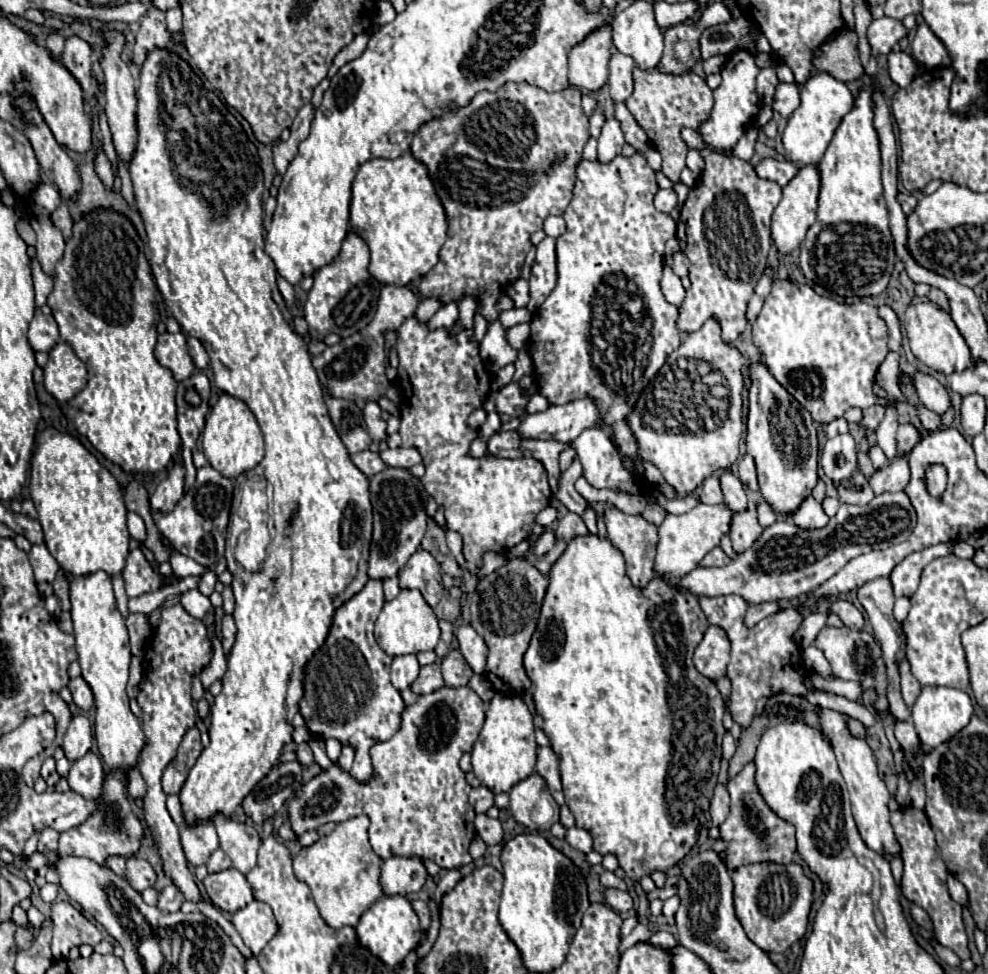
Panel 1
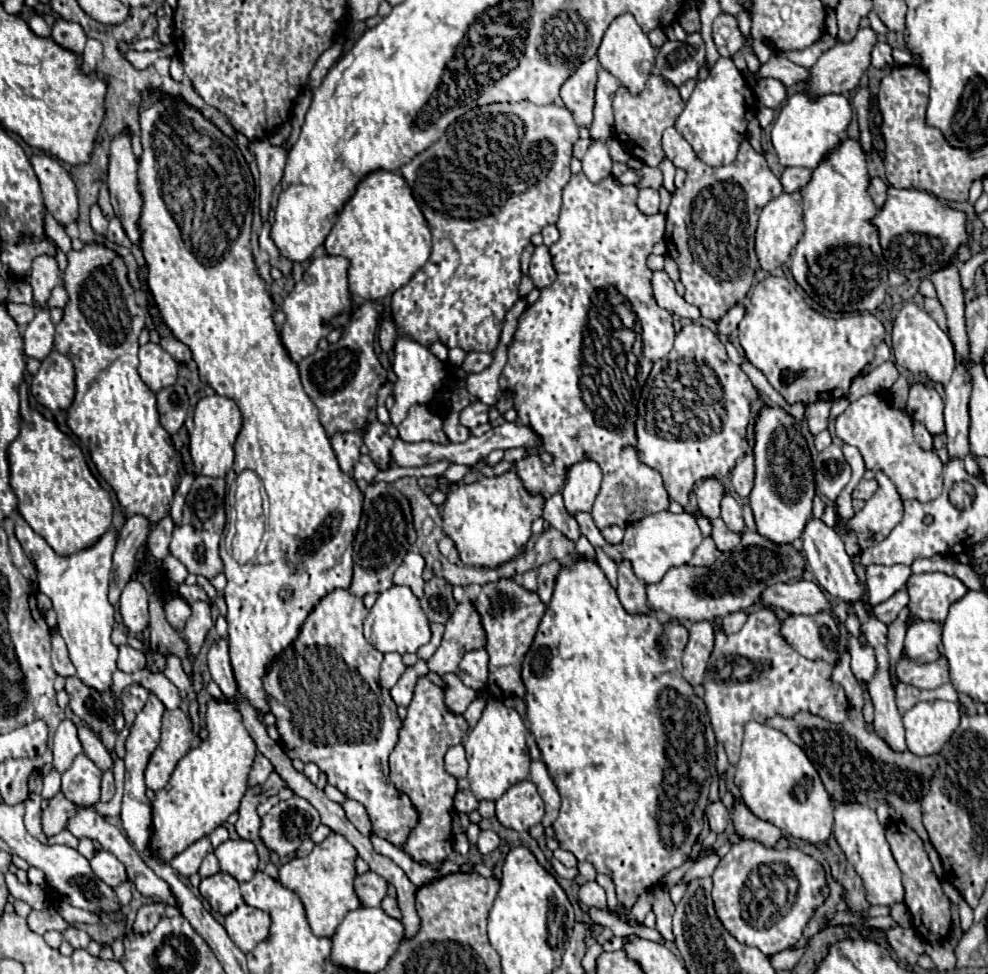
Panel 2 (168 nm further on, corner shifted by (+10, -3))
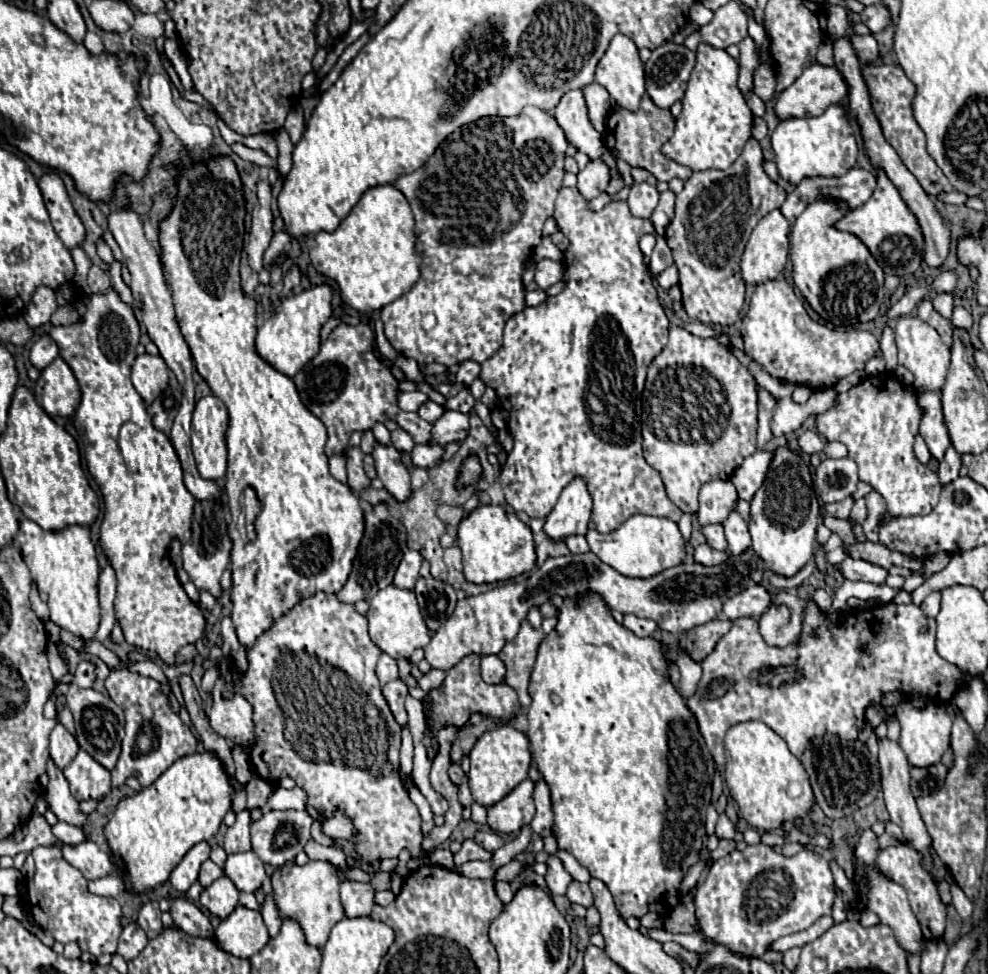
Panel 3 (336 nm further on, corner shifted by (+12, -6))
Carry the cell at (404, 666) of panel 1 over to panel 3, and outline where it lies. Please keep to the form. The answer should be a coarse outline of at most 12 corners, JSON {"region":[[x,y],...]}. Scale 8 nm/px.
{"region":[[382,654],[376,666],[380,684],[398,678],[396,660]]}

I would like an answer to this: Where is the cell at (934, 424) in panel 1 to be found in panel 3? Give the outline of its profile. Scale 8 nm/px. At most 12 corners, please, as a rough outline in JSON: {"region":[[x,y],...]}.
{"region":[[920,436],[914,442],[914,454],[922,464],[928,464],[930,452]]}

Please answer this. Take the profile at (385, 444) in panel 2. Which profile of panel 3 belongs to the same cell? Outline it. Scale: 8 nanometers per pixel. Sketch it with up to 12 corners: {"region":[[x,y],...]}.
{"region":[[376,442],[378,478],[398,502],[412,494],[400,452]]}

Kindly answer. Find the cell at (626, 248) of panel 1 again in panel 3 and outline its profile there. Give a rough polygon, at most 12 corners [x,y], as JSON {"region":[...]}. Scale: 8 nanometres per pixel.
{"region":[[562,188],[566,288],[480,378],[508,412],[506,502],[578,476],[589,529],[680,520],[642,456],[668,318],[650,220]]}

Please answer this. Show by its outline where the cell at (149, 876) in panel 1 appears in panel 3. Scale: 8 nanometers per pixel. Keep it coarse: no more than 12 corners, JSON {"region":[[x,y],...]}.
{"region":[[92,840],[62,844],[64,860],[86,880],[114,872],[110,854]]}

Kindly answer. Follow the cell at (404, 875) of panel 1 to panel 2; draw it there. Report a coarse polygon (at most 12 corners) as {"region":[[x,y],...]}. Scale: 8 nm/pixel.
{"region":[[374,871],[356,877],[362,905],[380,905],[388,881]]}

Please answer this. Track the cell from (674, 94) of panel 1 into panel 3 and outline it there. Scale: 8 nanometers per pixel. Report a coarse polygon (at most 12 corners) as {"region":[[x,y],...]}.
{"region":[[644,94],[638,112],[612,110],[604,142],[656,180],[692,170],[660,152],[674,132],[670,110]]}

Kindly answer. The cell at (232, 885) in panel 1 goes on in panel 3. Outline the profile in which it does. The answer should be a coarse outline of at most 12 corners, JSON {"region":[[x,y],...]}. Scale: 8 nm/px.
{"region":[[220,876],[200,894],[200,904],[218,918],[238,906],[238,890]]}

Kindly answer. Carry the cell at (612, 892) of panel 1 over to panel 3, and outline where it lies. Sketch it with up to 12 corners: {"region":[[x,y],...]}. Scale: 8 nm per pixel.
{"region":[[572,880],[566,896],[584,908],[592,906],[588,884]]}

